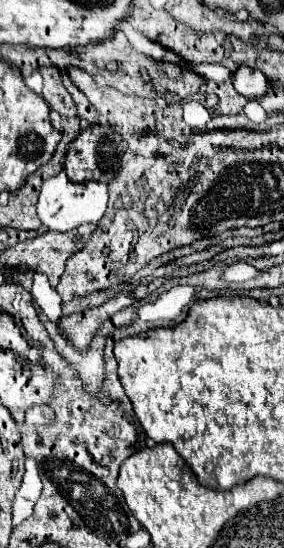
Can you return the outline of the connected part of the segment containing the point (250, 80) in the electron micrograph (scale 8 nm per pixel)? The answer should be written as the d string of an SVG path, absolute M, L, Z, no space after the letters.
M240 65L234 75L232 75L232 85L234 89L248 97L248 99L256 99L256 97L262 97L266 91L268 91L268 79L264 77L262 71L258 69L252 69L252 67L246 67L246 65Z

